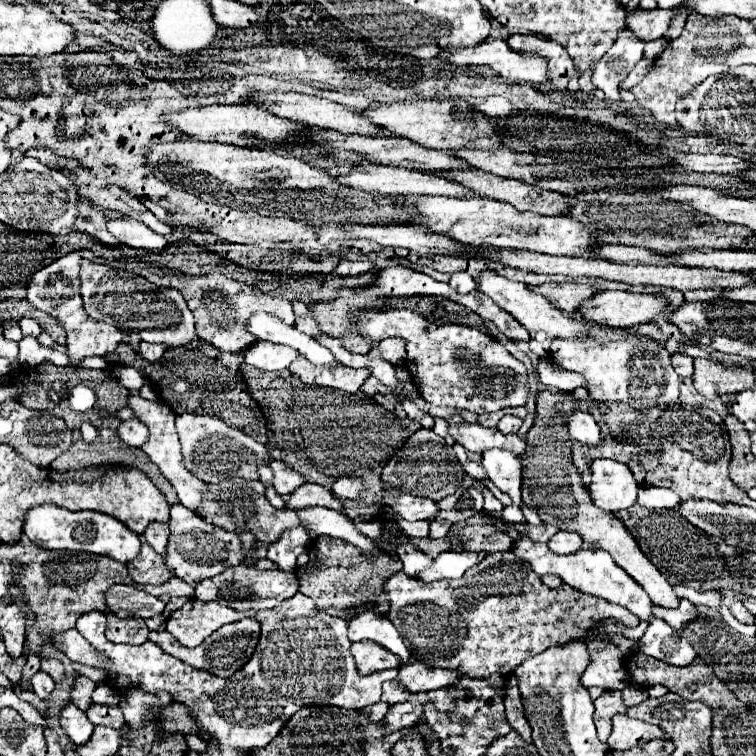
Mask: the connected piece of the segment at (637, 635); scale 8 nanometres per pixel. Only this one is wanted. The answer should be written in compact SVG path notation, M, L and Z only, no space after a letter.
M640 622L636 628L612 628L612 632L624 632L624 636L628 636L628 640L640 640L646 626L648 626L648 622Z

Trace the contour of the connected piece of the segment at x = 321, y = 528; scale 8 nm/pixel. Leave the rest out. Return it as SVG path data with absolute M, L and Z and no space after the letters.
M310 506L310 508L296 510L296 512L300 516L302 526L310 526L310 532L314 536L336 536L336 538L348 540L350 544L362 548L364 552L376 550L372 540L366 538L364 534L360 534L356 524L352 522L352 518L348 518L342 512L336 512L336 510L330 510L324 506Z

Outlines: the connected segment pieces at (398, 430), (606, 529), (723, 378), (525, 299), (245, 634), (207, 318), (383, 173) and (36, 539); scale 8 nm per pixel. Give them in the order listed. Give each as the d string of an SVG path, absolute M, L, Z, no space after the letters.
M246 362L240 370L252 398L266 412L268 448L274 460L286 462L308 482L324 484L326 488L332 488L340 476L360 476L366 482L366 504L382 504L382 468L416 428L420 428L420 422L398 418L368 400L368 396L360 396L360 392L346 394L334 388L306 386L288 370L264 372Z
M544 390L536 400L536 420L526 436L526 452L522 456L522 500L526 506L534 508L544 522L556 524L560 530L576 530L582 534L584 542L594 542L602 550L606 550L614 562L624 568L650 596L650 600L658 606L676 608L680 598L674 594L674 588L668 584L664 574L644 556L634 536L628 532L624 522L616 518L612 512L604 512L592 504L588 496L588 488L582 482L580 472L572 462L572 436L568 434L566 418L584 406L574 392L550 392Z
M710 358L694 360L694 386L706 398L714 398L720 394L734 394L752 388L754 374L748 368L722 366Z
M484 270L480 272L478 278L478 290L484 292L486 296L490 296L502 310L510 312L530 334L530 350L539 358L548 358L550 356L550 342L556 336L564 336L564 338L572 338L572 336L584 336L584 334L594 334L600 340L620 340L624 338L628 332L624 332L622 328L596 328L590 324L584 324L580 320L576 320L574 316L564 316L560 310L552 308L552 304L536 294L530 286L526 286L524 282L514 282L502 274L498 274L496 270Z
M244 618L240 622L232 622L232 624L226 624L222 626L220 630L212 632L200 646L194 646L194 648L188 648L188 646L182 646L178 640L174 640L174 636L168 632L168 630L162 630L162 632L150 632L148 636L152 642L156 642L166 654L172 654L180 660L184 660L186 664L194 666L194 668L200 668L200 670L206 670L210 672L212 676L220 676L220 678L230 678L234 672L238 672L254 654L254 648L258 644L258 638L260 638L260 624L258 620L250 620L250 618Z
M212 272L212 274L174 274L170 278L170 286L180 290L182 296L188 302L188 308L192 310L196 318L196 334L206 340L208 344L220 348L220 350L244 350L254 342L254 336L250 336L244 330L244 320L258 310L270 312L278 318L282 318L286 324L294 324L294 312L288 300L282 300L274 296L272 292L262 292L256 286L248 286L238 280L228 280L224 274Z
M366 164L366 166L356 166L350 172L338 176L342 184L350 184L354 188L364 188L372 192L382 192L382 194L404 194L404 196L476 196L474 192L468 192L462 184L456 184L454 180L444 180L432 172L422 172L422 170L406 170L406 168L396 168L396 166L384 166L384 164Z
M44 504L32 508L26 514L22 530L42 550L80 550L80 552L104 554L124 564L134 560L140 550L140 536L136 536L130 528L124 528L124 524L118 522L116 518L92 510L70 512L60 506Z

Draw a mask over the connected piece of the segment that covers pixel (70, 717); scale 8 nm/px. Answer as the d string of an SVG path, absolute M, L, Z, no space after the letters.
M66 704L60 712L60 724L62 728L66 730L66 734L70 736L70 740L80 746L80 744L86 744L94 732L94 726L92 722L88 720L88 716L76 708L74 704Z

